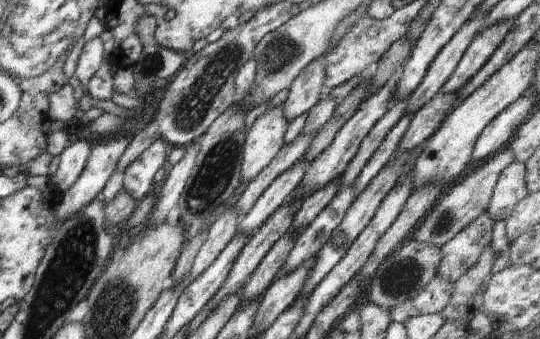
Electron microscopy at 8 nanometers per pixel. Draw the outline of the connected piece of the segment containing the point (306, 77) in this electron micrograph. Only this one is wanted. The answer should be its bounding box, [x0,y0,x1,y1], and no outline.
[282,57,326,123]

